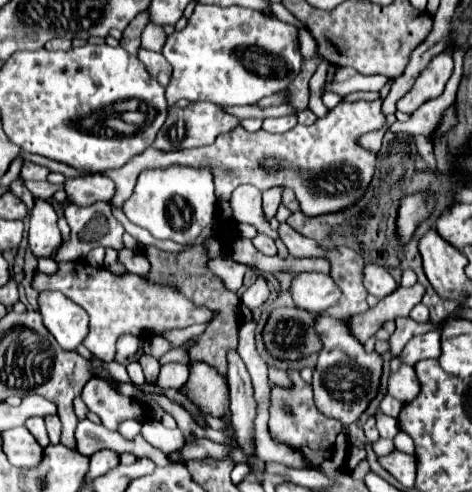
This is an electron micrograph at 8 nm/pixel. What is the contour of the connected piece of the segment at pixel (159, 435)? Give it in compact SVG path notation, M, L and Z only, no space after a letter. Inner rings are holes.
M152 420L143 423L141 435L165 454L180 449L185 443L185 437L179 428L167 429L160 422Z

